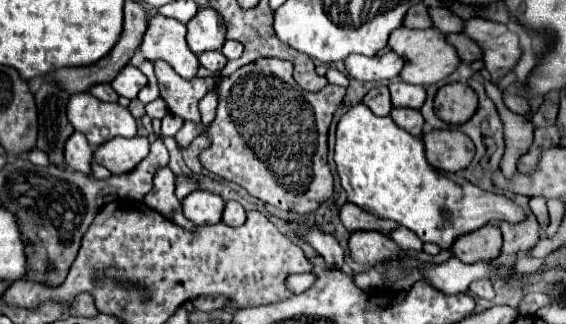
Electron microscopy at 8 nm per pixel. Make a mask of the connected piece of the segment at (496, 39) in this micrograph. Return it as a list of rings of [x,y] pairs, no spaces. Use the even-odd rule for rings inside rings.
[[[473,17],[463,21],[463,35],[473,39],[481,47],[483,63],[491,71],[493,83],[501,77],[499,69],[513,69],[521,57],[521,47],[517,45],[517,33],[507,25]]]

